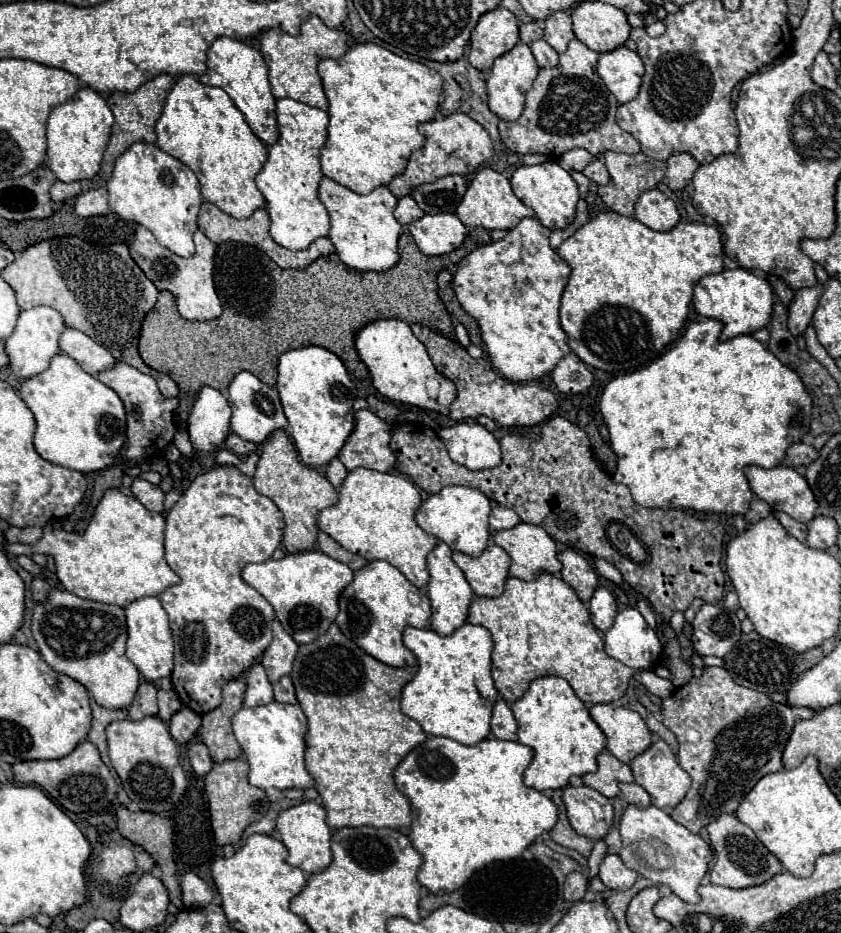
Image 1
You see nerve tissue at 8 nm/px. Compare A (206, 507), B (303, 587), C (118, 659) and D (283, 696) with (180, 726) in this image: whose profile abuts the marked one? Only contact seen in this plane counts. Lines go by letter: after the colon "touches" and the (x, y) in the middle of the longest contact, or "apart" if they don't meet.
A: touches (193, 710)
B: apart
C: apart
D: apart

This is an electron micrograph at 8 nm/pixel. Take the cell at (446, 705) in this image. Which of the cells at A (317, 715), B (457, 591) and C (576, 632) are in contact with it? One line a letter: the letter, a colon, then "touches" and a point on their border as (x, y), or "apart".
A: touches (404, 712)
B: touches (448, 634)
C: touches (491, 654)

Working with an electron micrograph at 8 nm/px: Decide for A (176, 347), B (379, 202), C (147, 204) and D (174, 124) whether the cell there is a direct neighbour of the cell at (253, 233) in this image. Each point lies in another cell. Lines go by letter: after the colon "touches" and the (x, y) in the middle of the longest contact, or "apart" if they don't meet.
A: touches (271, 258)
B: touches (332, 242)
C: touches (198, 215)
D: touches (227, 212)

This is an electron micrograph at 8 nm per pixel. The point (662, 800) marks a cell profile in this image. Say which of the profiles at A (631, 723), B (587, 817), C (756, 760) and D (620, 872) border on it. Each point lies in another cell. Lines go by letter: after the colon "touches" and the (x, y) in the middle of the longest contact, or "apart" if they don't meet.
A: touches (644, 750)
B: apart
C: touches (689, 785)
D: apart

